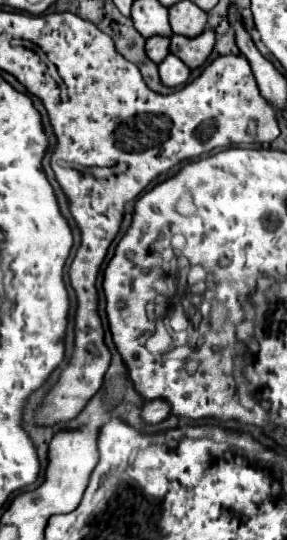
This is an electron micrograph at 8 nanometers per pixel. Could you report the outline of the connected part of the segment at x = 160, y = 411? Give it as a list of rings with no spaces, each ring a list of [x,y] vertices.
[[[148,402],[146,406],[142,406],[140,418],[144,424],[158,424],[168,414],[170,414],[170,406],[166,406],[166,402]]]

